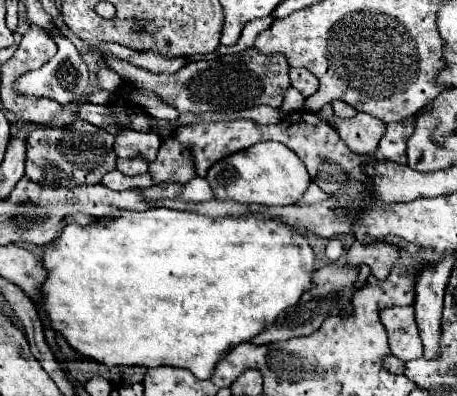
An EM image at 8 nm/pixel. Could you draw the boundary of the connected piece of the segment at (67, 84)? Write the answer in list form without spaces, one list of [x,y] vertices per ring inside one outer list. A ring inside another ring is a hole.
[[[55,33],[55,39],[53,39],[59,47],[57,55],[47,61],[41,69],[37,71],[29,71],[25,73],[19,81],[17,81],[17,89],[19,93],[23,95],[35,95],[35,97],[49,97],[57,103],[61,103],[63,107],[71,107],[75,105],[77,101],[83,101],[87,91],[89,91],[89,71],[87,71],[87,65],[83,63],[79,51],[75,49],[75,45],[61,33]]]

